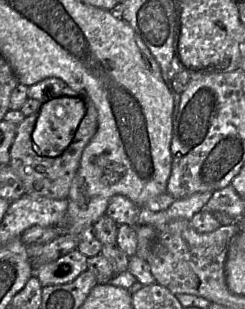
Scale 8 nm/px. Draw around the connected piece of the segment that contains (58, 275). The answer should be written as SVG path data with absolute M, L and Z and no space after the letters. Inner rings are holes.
M73 250L35 269L35 276L42 286L67 284L88 269L87 259L78 250Z

